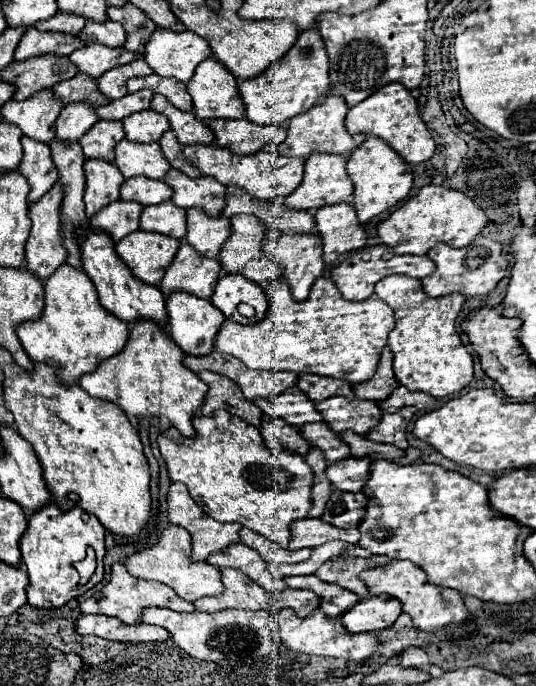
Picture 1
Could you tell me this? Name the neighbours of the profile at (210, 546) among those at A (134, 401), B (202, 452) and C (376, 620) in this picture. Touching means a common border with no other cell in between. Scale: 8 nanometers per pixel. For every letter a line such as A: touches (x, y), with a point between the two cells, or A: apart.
A: apart
B: touches (204, 507)
C: apart

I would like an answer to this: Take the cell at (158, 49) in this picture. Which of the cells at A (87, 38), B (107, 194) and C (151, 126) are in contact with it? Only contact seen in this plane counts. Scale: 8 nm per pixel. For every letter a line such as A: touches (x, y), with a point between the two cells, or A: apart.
A: apart
B: apart
C: apart

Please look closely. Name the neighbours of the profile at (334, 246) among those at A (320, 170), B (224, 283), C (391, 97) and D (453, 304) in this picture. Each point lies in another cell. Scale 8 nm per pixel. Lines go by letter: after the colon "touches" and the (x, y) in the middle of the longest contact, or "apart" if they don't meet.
A: touches (330, 204)
B: apart
C: apart
D: apart

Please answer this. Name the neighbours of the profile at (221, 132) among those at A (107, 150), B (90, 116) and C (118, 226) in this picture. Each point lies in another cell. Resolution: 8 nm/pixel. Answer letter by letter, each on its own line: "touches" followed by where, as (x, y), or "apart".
A: apart
B: apart
C: apart

